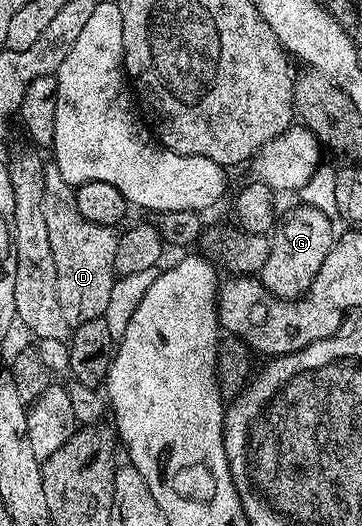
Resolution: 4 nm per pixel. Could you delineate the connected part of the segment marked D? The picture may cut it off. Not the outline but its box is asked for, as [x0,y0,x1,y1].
[42,162,120,326]

